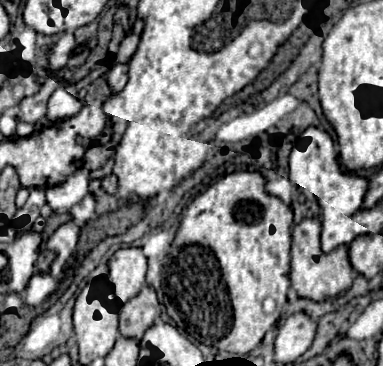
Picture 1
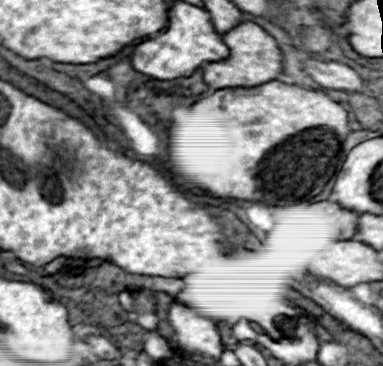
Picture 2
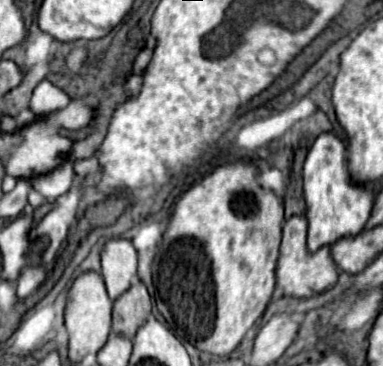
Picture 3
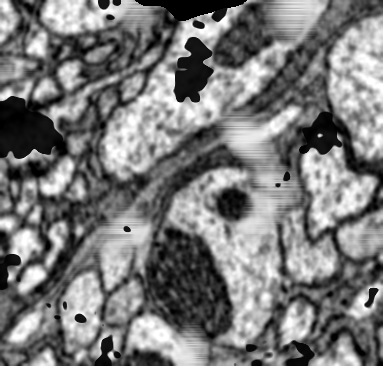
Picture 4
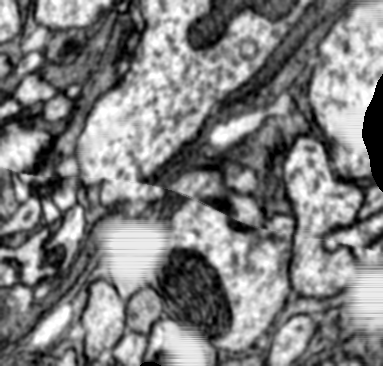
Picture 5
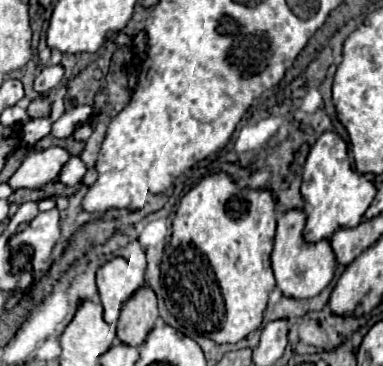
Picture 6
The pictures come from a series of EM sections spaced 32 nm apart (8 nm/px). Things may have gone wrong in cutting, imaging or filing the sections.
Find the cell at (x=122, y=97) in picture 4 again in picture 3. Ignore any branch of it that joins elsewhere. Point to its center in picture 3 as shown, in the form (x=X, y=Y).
(x=134, y=83)

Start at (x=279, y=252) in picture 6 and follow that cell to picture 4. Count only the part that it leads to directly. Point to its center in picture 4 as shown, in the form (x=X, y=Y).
(x=310, y=263)

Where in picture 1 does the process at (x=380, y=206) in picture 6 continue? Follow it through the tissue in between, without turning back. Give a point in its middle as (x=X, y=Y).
(x=382, y=183)

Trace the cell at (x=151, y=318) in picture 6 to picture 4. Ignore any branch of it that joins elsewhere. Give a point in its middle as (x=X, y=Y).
(x=124, y=302)

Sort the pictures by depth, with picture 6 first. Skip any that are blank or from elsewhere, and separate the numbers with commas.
6, 2, 5, 3, 1, 4

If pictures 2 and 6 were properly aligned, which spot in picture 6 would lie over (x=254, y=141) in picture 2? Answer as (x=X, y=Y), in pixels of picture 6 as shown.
(x=220, y=247)

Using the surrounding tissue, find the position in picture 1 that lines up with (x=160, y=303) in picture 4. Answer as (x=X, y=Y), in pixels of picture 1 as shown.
(x=172, y=312)

